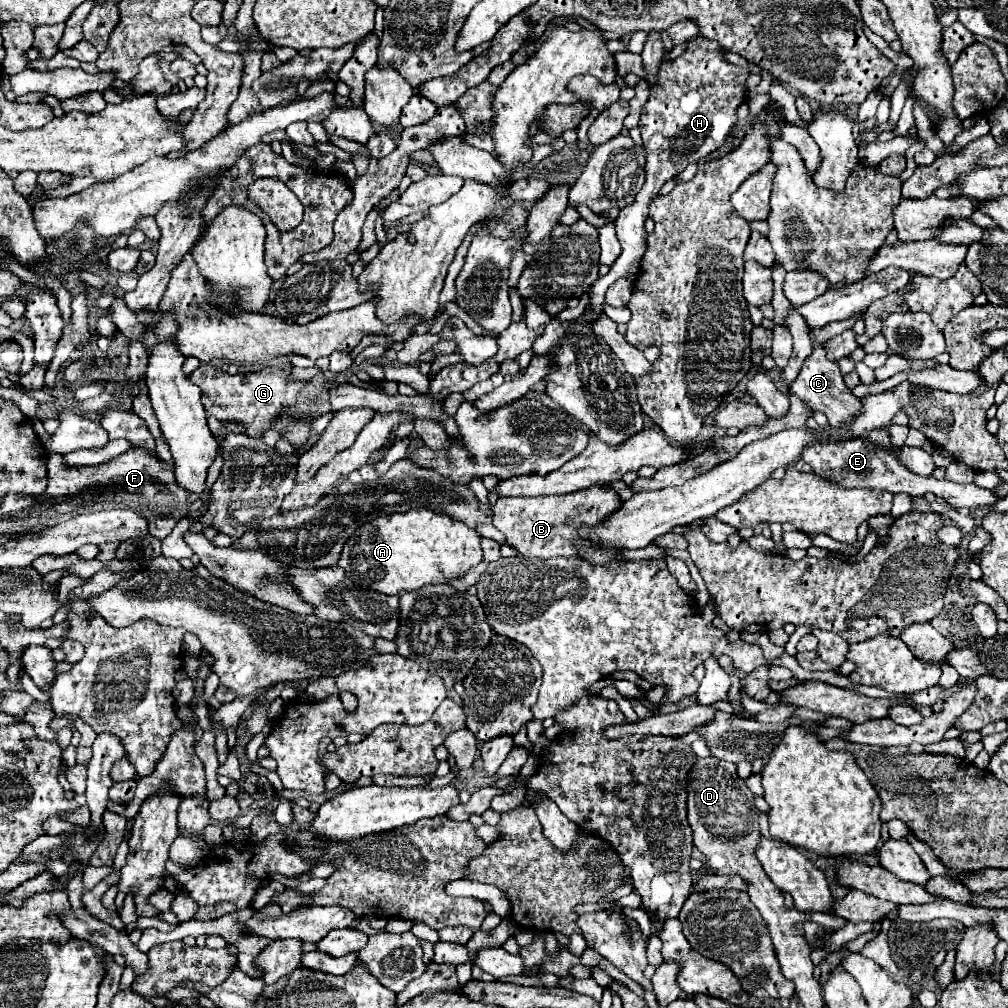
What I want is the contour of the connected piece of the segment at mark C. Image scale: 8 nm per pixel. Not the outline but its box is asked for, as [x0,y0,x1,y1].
[788,342,858,426]

